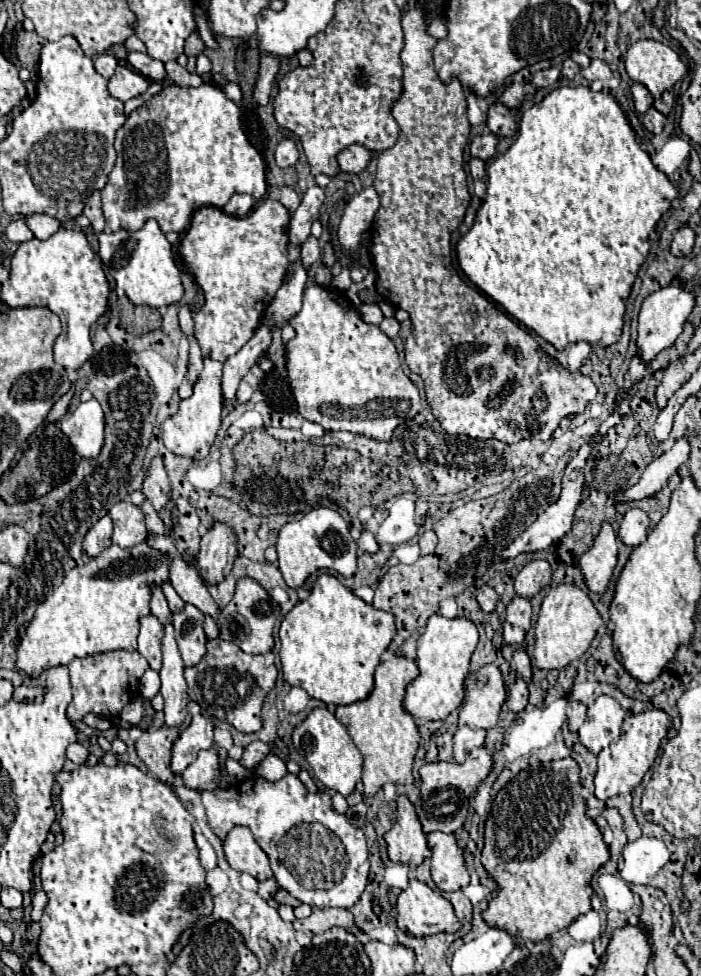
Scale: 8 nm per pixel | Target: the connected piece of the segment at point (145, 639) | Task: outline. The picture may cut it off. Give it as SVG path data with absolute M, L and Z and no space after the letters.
M153 616L141 618L141 632L139 632L139 654L147 658L149 666L159 672L161 668L161 640L163 640L163 624Z

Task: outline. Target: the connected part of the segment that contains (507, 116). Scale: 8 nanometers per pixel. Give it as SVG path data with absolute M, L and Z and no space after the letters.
M495 102L487 112L487 128L497 136L513 136L517 132L517 122L507 106Z

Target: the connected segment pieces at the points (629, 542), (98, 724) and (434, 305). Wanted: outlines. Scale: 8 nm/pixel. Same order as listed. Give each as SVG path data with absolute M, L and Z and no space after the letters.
M633 508L623 516L623 522L619 528L619 538L625 546L635 548L647 540L647 530L649 530L647 514L639 508Z
M87 714L87 716L83 718L83 722L85 722L87 726L99 728L99 730L107 730L107 728L111 728L111 722L109 722L107 718L101 718L101 716L95 716L95 714Z
M413 8L409 10L405 16L403 16L403 32L405 32L405 46L401 50L401 62L403 62L403 90L401 90L401 96L399 100L395 102L393 106L393 118L397 120L401 132L399 132L399 138L397 138L397 144L389 150L383 150L377 158L377 172L375 172L375 182L373 182L373 188L377 190L379 198L381 198L381 208L377 210L375 218L373 218L373 232L371 232L371 256L373 256L373 266L375 266L375 272L377 272L377 282L375 282L375 288L377 292L381 294L381 298L385 302L389 302L393 308L401 308L405 312L409 312L411 316L411 322L413 322L413 332L411 332L411 340L405 342L405 362L409 366L411 372L419 374L423 384L425 384L425 394L427 394L427 402L431 406L431 412L433 416L437 418L437 422L441 424L441 428L449 434L465 434L465 436L471 436L471 438L483 438L483 440L489 440L489 438L495 438L499 442L505 442L505 444L513 444L513 442L519 442L523 438L537 438L537 440L549 440L553 430L559 426L559 422L565 418L565 416L573 416L573 414L581 414L585 410L585 406L597 396L597 388L593 384L593 380L585 374L575 374L575 372L569 372L567 368L563 368L561 364L557 364L535 340L533 336L521 328L513 318L505 316L503 310L499 310L497 306L493 306L483 294L479 294L479 290L471 288L465 284L465 280L459 278L457 270L453 268L451 264L451 232L463 222L463 216L465 216L465 210L471 202L471 196L469 196L469 190L467 190L467 176L463 172L463 150L469 142L469 120L467 120L467 102L465 102L465 92L461 88L461 84L457 80L453 80L451 84L443 84L435 72L435 66L433 66L433 46L437 44L435 38L431 38L427 32L427 22L423 18L423 10L421 8Z

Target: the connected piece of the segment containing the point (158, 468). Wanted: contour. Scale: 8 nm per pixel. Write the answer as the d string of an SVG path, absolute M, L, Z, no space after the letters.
M155 456L151 466L149 466L149 474L143 482L143 490L147 500L151 500L153 508L159 512L163 508L163 504L167 504L167 500L171 498L171 484L169 484L169 476L165 472L163 460L161 456Z

